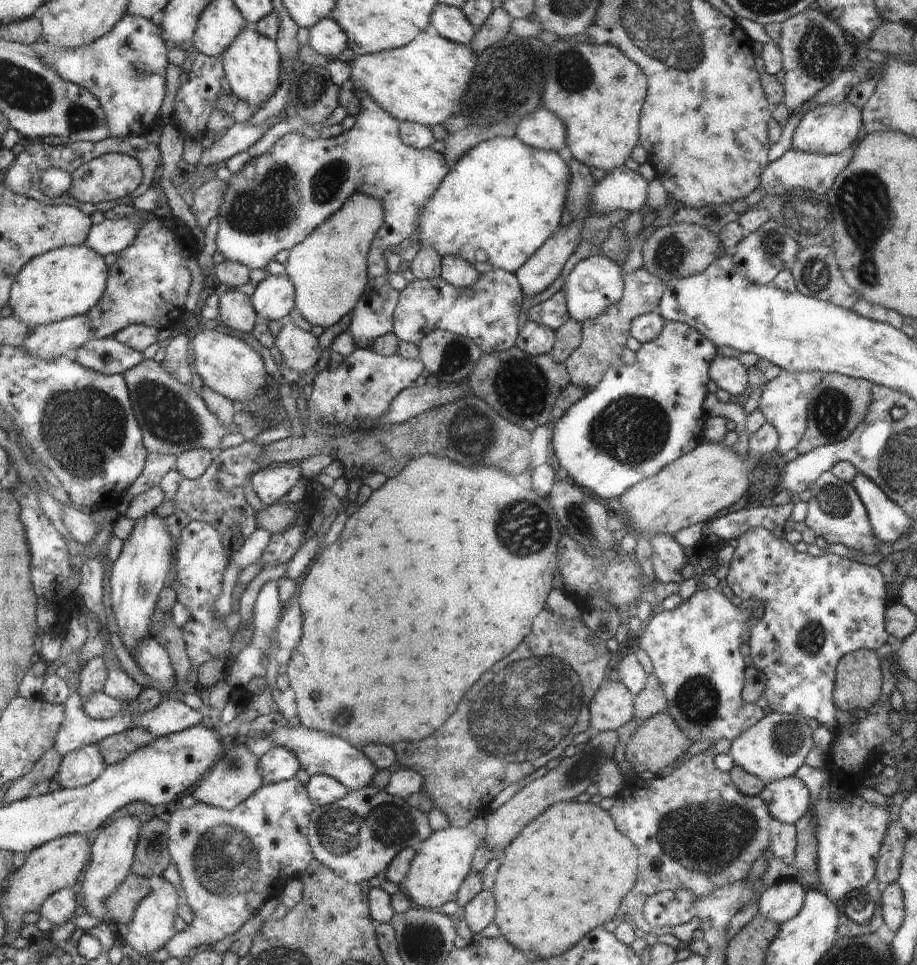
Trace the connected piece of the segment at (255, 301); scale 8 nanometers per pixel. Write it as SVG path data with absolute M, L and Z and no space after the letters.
M268 274L254 290L251 301L262 322L279 321L297 307L296 286L287 276Z

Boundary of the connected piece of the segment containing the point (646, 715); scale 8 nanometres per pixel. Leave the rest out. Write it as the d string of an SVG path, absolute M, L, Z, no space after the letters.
M653 673L648 676L645 688L635 697L636 715L634 718L638 725L642 724L644 720L649 720L650 716L665 713L665 709L668 707L664 686Z

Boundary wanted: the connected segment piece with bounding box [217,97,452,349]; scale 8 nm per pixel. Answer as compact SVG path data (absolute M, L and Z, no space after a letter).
M359 97L360 98L360 113L356 115L356 123L353 128L350 128L348 131L342 132L340 136L335 138L330 138L327 140L316 139L311 140L306 138L304 134L300 132L291 132L282 136L278 139L274 146L266 154L262 154L256 158L252 158L240 172L235 172L228 179L228 186L226 186L226 198L224 198L224 204L222 204L222 209L219 215L219 233L218 235L218 250L224 254L225 259L244 264L248 269L264 269L268 264L276 258L276 254L287 249L290 251L292 248L297 247L298 244L302 243L305 239L308 239L310 235L313 234L314 230L320 227L326 220L332 215L336 215L338 211L345 206L345 204L358 193L366 194L376 198L376 200L381 201L384 205L385 210L385 223L382 224L380 231L378 232L378 240L374 240L373 248L370 248L369 255L369 285L365 289L364 295L361 297L360 302L357 304L357 307L354 308L352 312L352 322L348 326L348 330L353 338L355 348L360 349L371 349L373 344L384 335L389 335L392 333L392 322L395 322L396 316L392 316L394 308L396 308L396 290L392 290L392 286L388 286L388 268L386 268L386 258L384 258L384 252L390 248L394 248L396 244L400 244L402 240L406 240L418 226L418 220L422 222L423 217L425 216L426 207L429 206L429 202L437 192L437 188L441 186L444 182L445 177L452 170L451 163L448 162L447 158L443 154L439 154L432 149L422 148L416 149L405 145L401 140L400 136L400 125L401 122L394 119L390 114L386 114L382 110L381 106L377 104L376 101L370 100L368 97Z

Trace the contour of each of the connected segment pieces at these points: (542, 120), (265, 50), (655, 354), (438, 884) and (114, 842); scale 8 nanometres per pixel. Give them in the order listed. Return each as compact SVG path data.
M539 109L518 124L516 137L533 148L556 150L566 159L571 158L568 150L568 130L564 121L549 109Z
M248 24L223 57L226 62L228 88L232 89L235 99L244 100L253 112L262 107L278 86L281 56L278 56L280 50L276 50L276 44L269 37L262 36L252 24Z
M666 321L664 331L658 336L658 339L651 342L642 343L638 352L636 352L636 362L634 364L616 364L606 368L604 375L601 377L597 387L587 391L586 396L578 400L573 406L570 406L566 413L555 422L552 431L552 447L556 452L556 458L562 468L566 468L568 479L578 484L581 488L592 490L596 496L600 496L602 500L610 498L618 498L625 495L632 487L636 487L642 480L648 480L655 476L664 467L668 467L676 460L688 452L694 451L700 443L706 442L704 439L704 400L706 400L706 382L708 382L708 366L712 366L716 348L714 344L705 337L704 334L698 334L698 328L694 329L688 323Z
M481 816L462 828L449 827L434 831L415 848L415 856L403 885L411 902L426 909L433 909L442 907L449 901L456 901L461 885L471 872L474 854L478 846L484 844L487 831L488 826L485 825L484 817Z
M128 814L127 816L112 822L112 824L105 826L93 839L93 863L90 864L90 868L85 875L82 900L87 912L103 922L106 920L107 916L111 918L111 915L109 914L109 905L106 904L106 902L108 902L110 896L113 896L120 890L122 884L125 884L126 880L129 879L130 874L133 873L134 862L137 860L138 844L141 842L140 836L143 826L144 824L138 820L138 817L130 816Z

